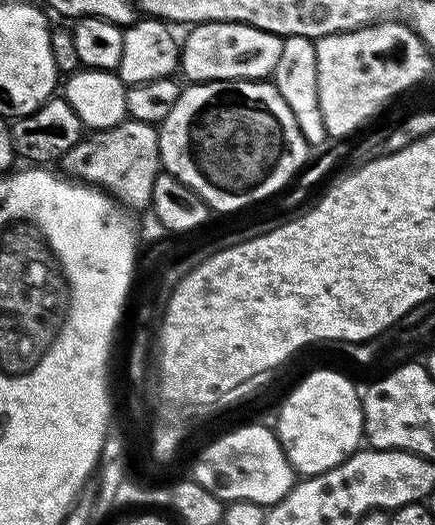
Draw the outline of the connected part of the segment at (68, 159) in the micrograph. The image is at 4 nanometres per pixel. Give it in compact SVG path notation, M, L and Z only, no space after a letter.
M128 117L115 127L88 134L63 155L61 166L70 178L106 191L132 212L150 208L153 185L161 174L159 128Z

